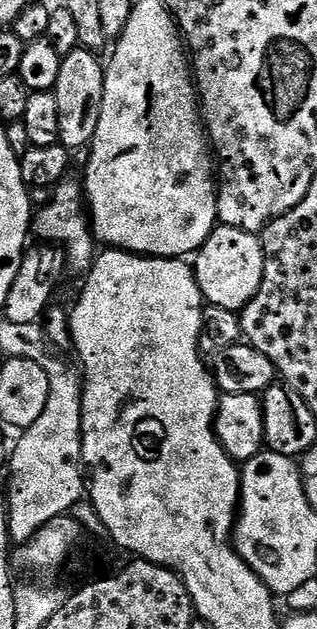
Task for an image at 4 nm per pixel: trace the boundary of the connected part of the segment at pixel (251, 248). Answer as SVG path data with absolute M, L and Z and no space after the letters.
M216 227L193 260L195 281L199 283L204 301L239 312L257 294L263 282L266 261L263 241L256 233L240 228Z

